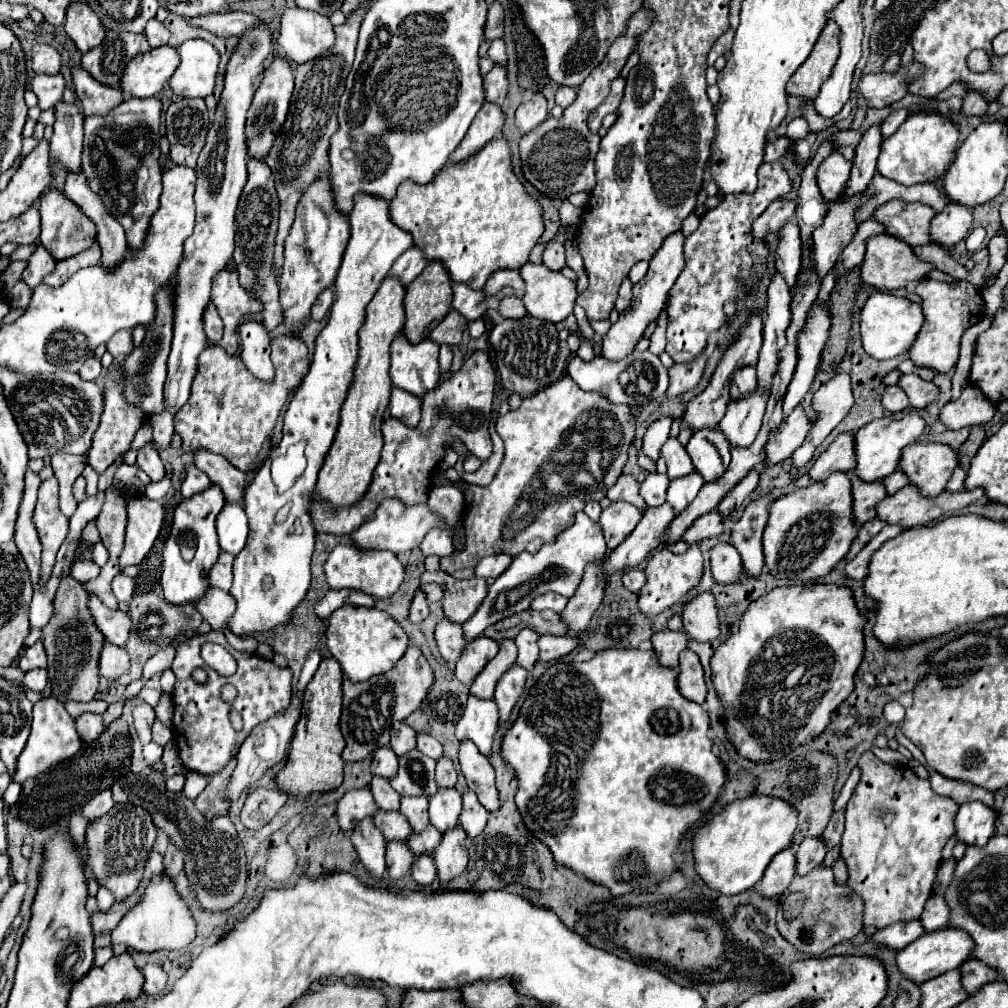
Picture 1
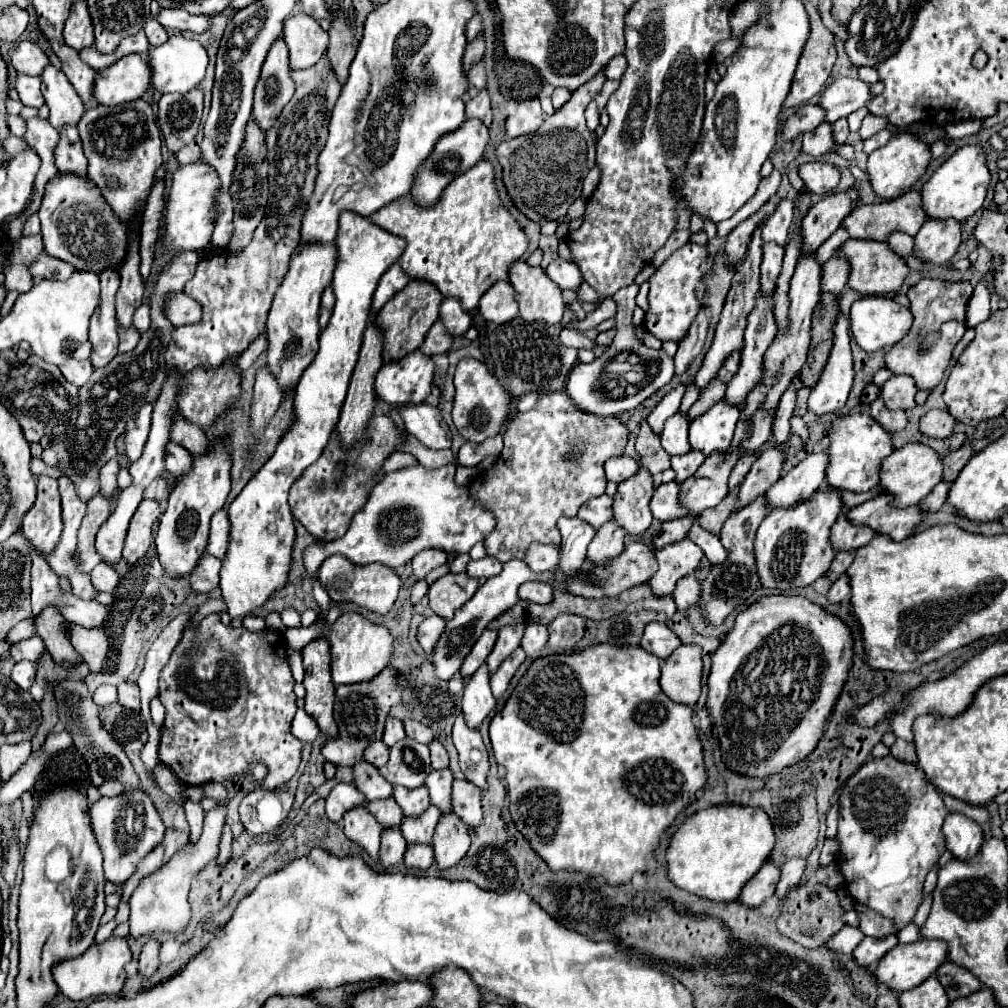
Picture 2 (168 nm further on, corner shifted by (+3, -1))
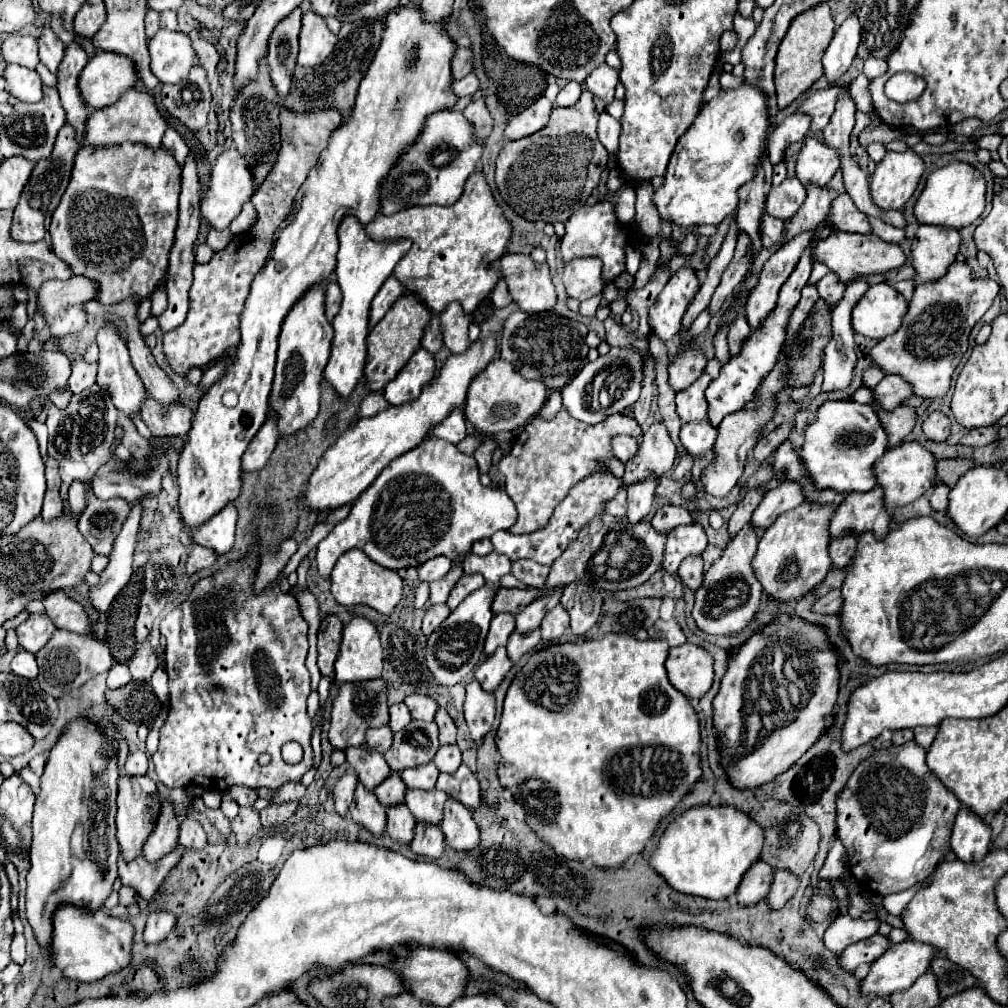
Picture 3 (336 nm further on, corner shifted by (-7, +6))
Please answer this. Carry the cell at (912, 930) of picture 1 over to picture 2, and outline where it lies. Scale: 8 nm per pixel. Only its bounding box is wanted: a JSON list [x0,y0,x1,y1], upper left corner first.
[853,934,899,968]

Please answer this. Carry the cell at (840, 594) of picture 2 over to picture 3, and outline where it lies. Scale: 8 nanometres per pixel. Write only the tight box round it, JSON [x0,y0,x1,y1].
[811,589,841,615]

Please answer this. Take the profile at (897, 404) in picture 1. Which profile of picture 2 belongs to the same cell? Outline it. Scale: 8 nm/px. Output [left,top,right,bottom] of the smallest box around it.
[871,398,907,430]

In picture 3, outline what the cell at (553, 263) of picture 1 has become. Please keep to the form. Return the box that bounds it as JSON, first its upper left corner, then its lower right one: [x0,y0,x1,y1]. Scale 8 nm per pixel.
[563,259,605,301]

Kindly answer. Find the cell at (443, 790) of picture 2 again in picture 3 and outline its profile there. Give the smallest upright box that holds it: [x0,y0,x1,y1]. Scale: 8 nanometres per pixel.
[433,745,461,773]

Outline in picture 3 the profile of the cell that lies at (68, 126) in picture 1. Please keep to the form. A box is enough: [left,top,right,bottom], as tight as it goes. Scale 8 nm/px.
[39,27,65,73]

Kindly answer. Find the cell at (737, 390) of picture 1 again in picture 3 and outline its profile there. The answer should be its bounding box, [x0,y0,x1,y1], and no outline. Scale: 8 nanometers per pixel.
[727,313,751,355]

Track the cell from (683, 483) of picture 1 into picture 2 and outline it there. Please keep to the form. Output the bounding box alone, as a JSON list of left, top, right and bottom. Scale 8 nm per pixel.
[671,450,705,486]

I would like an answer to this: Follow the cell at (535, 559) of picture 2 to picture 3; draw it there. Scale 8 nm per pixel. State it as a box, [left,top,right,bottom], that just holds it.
[491,471,623,565]

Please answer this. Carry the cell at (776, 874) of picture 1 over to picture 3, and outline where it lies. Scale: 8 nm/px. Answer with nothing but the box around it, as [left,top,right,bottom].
[735,861,775,905]

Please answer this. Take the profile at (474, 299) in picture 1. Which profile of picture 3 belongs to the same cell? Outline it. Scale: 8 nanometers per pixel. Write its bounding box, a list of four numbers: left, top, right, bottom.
[441,303,469,353]

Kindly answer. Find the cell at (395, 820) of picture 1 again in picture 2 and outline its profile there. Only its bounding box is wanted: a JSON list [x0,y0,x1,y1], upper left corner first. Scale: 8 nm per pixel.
[365,798,403,828]

